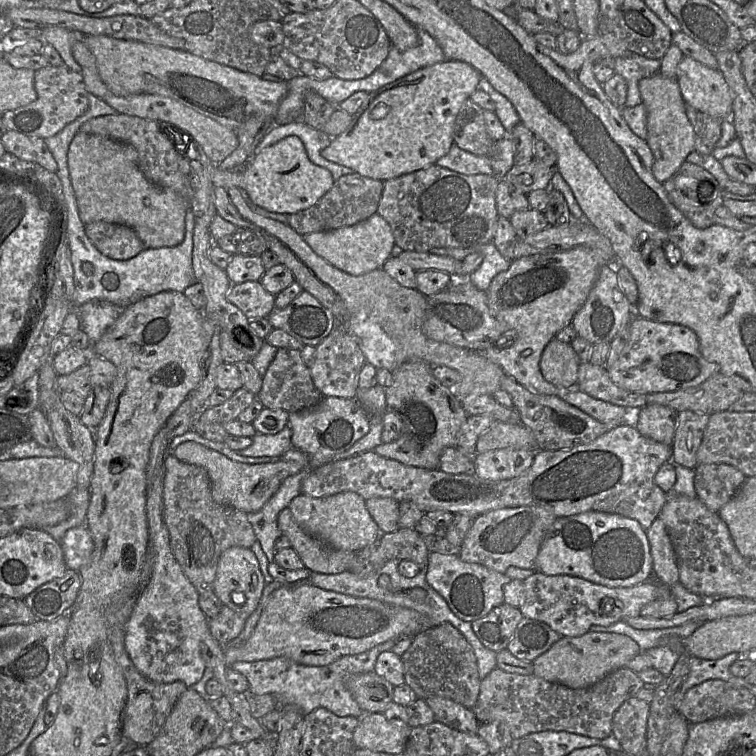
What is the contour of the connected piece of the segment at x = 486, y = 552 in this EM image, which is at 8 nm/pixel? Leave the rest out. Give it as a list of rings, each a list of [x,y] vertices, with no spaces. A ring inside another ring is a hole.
[[[540,506],[507,507],[488,511],[474,518],[462,545],[459,557],[466,562],[478,563],[500,573],[510,566],[536,569],[536,557],[544,537],[558,517]]]

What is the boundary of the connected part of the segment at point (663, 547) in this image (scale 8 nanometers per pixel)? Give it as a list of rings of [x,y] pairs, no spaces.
[[[660,517],[646,530],[646,535],[653,560],[653,578],[665,586],[674,585],[679,580],[677,559],[666,526]]]

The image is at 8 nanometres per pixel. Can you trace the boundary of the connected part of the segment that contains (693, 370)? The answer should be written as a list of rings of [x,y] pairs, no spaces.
[[[634,317],[628,324],[629,341],[610,368],[610,379],[619,387],[635,393],[673,392],[695,387],[714,374],[719,366],[703,357],[696,333],[689,327],[654,322]]]

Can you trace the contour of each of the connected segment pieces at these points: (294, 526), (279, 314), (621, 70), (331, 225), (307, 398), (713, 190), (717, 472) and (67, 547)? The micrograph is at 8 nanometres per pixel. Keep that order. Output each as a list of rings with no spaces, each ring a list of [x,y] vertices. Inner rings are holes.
[[[289,508],[279,513],[277,526],[289,540],[304,568],[311,573],[337,574],[350,570],[354,552],[336,550],[308,534],[294,520]]]
[[[301,292],[287,306],[267,317],[273,329],[280,329],[302,345],[316,346],[336,327],[332,313],[313,295]]]
[[[641,55],[619,56],[615,58],[614,71],[627,83],[625,107],[635,107],[642,103],[639,81],[659,72],[661,61]]]
[[[344,175],[334,181],[332,188],[314,205],[288,216],[287,225],[300,235],[324,232],[352,226],[376,214],[384,182],[361,176]]]
[[[278,348],[273,360],[262,376],[262,387],[256,395],[263,407],[283,409],[288,413],[298,412],[317,404],[322,395],[314,385],[310,369],[303,362],[299,350]]]
[[[686,161],[663,186],[671,203],[694,227],[705,229],[714,224],[714,213],[724,202],[724,190],[708,171]]]
[[[726,463],[698,464],[694,470],[696,497],[713,512],[719,512],[747,479],[740,470]]]
[[[85,524],[69,529],[62,538],[61,545],[67,568],[79,572],[90,563],[94,542]]]

